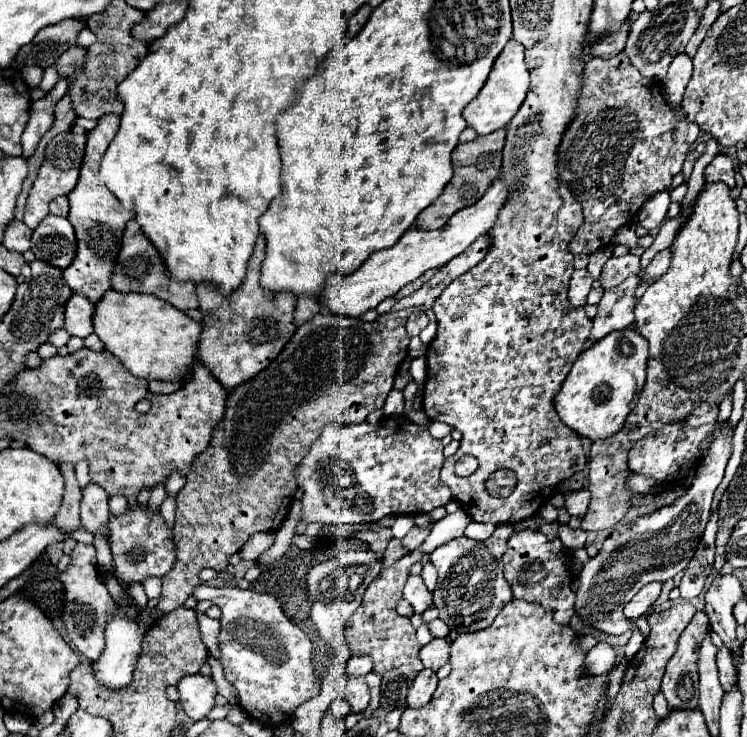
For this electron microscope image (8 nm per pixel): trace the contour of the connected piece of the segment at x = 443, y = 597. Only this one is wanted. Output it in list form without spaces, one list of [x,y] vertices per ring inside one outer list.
[[[497,524],[495,536],[489,538],[489,544],[461,536],[431,552],[431,562],[439,572],[437,588],[433,592],[435,608],[439,610],[439,618],[451,630],[475,632],[487,628],[495,620],[499,610],[513,598],[511,588],[503,578],[503,562],[501,562],[505,540],[511,536],[511,532],[513,532],[511,524]]]

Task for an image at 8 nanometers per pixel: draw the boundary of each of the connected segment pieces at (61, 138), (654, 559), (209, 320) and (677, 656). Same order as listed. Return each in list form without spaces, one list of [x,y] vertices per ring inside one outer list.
[[[63,132],[57,134],[45,148],[45,160],[43,166],[39,168],[39,176],[33,182],[33,188],[29,192],[27,204],[25,204],[25,224],[35,230],[39,226],[39,222],[49,214],[49,202],[57,196],[65,196],[69,194],[79,180],[79,168],[83,162],[83,152],[85,152],[85,134],[75,136],[71,132]]]
[[[731,434],[713,442],[709,454],[697,466],[695,480],[687,494],[677,498],[671,506],[663,506],[629,526],[613,530],[599,554],[583,564],[579,588],[575,592],[575,614],[583,624],[605,634],[615,634],[615,618],[625,618],[625,602],[629,602],[645,584],[665,582],[687,568],[705,530],[713,494],[723,480],[729,456]]]
[[[259,236],[247,266],[247,278],[229,298],[221,296],[215,286],[197,286],[199,310],[203,314],[203,332],[197,344],[197,358],[213,372],[213,376],[223,384],[227,392],[235,390],[235,386],[241,386],[265,370],[297,330],[293,324],[295,298],[291,294],[267,296],[259,286],[259,270],[263,258],[265,238]]]
[[[695,612],[695,616],[691,618],[691,622],[687,624],[687,628],[683,630],[683,634],[679,636],[677,642],[677,650],[673,654],[673,658],[667,664],[667,672],[663,676],[663,684],[661,684],[661,692],[665,694],[669,708],[697,708],[699,706],[699,670],[697,670],[697,660],[699,660],[699,646],[703,642],[703,638],[709,632],[709,618],[705,612]]]

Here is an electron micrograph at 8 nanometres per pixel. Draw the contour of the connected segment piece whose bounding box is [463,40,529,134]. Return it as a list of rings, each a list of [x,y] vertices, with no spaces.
[[[511,40],[503,48],[503,54],[499,54],[499,58],[495,60],[491,74],[489,74],[485,86],[481,88],[481,92],[465,106],[463,118],[477,134],[491,134],[499,128],[505,128],[511,122],[511,118],[517,114],[519,106],[523,104],[527,90],[529,90],[529,72],[523,62],[523,46],[519,46],[519,42],[515,42],[515,40]]]

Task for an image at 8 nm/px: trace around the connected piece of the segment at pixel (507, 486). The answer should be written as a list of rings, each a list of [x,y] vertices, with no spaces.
[[[499,470],[495,472],[489,480],[487,480],[487,490],[491,496],[499,496],[499,498],[505,498],[511,494],[511,490],[515,490],[515,474],[509,472],[509,470]]]

